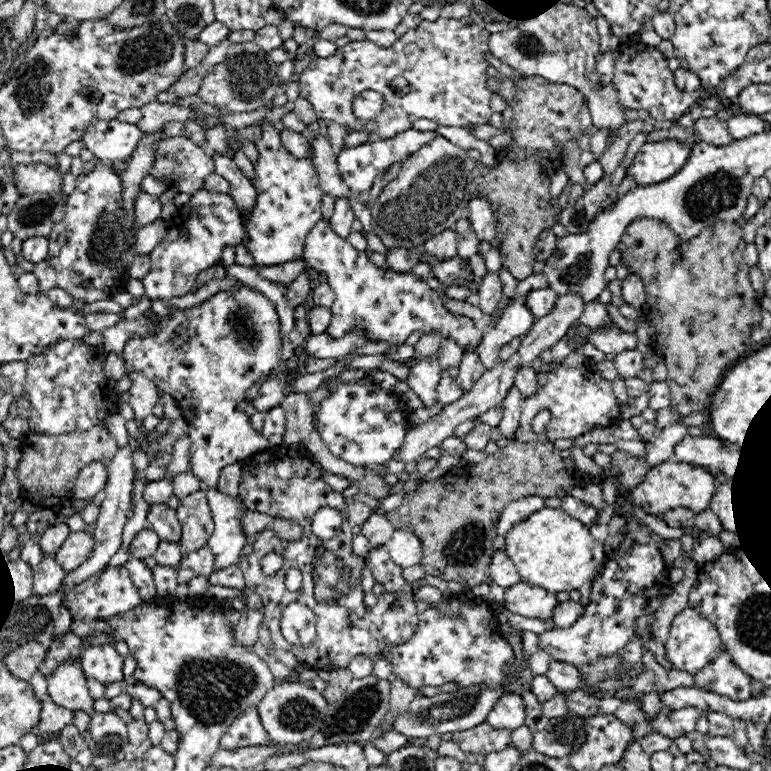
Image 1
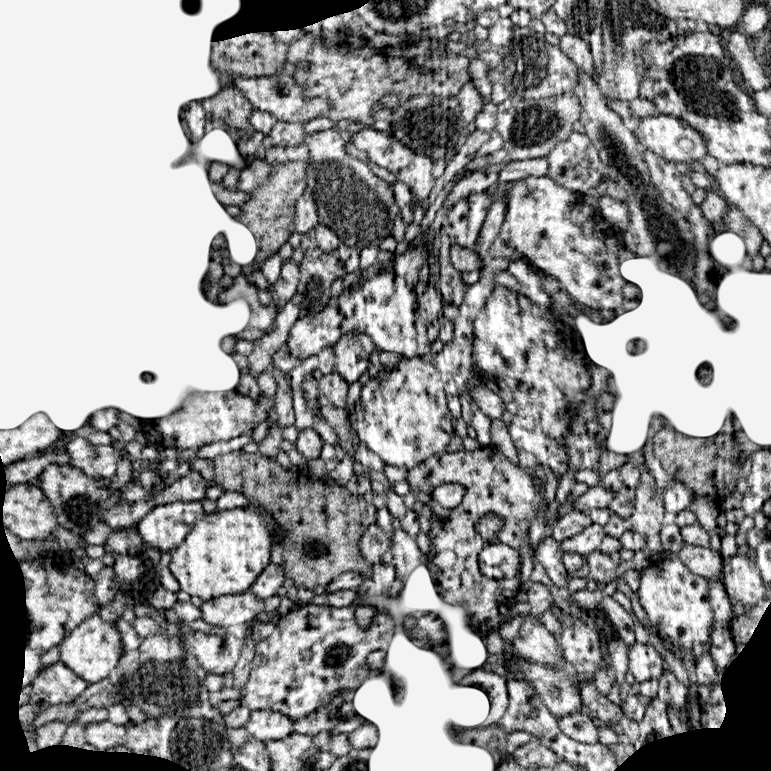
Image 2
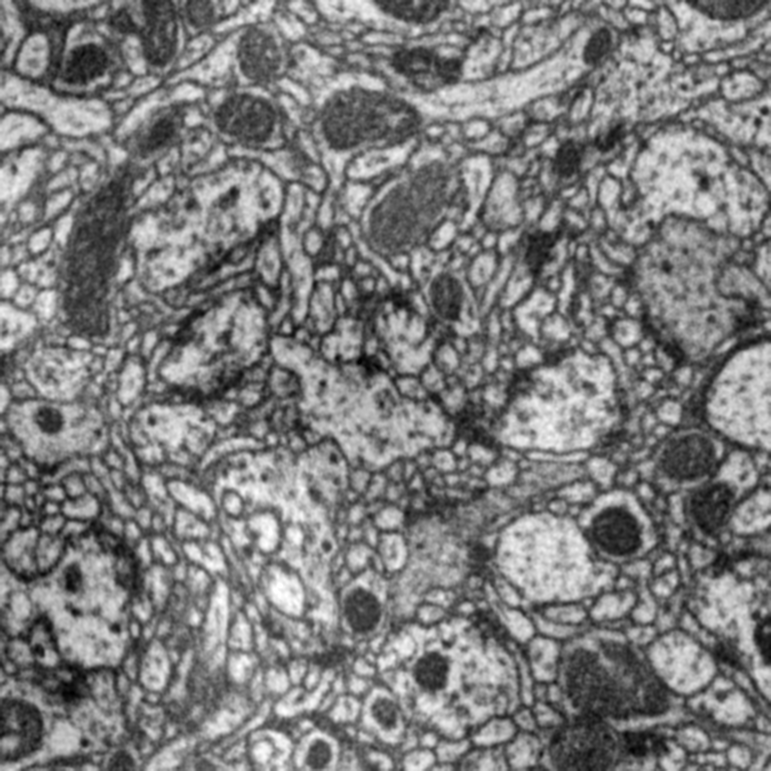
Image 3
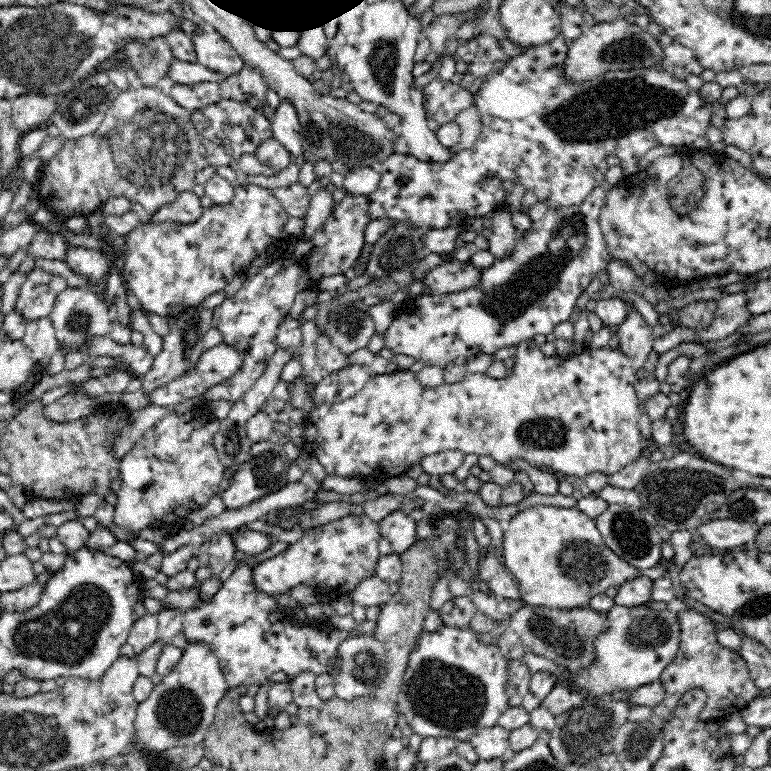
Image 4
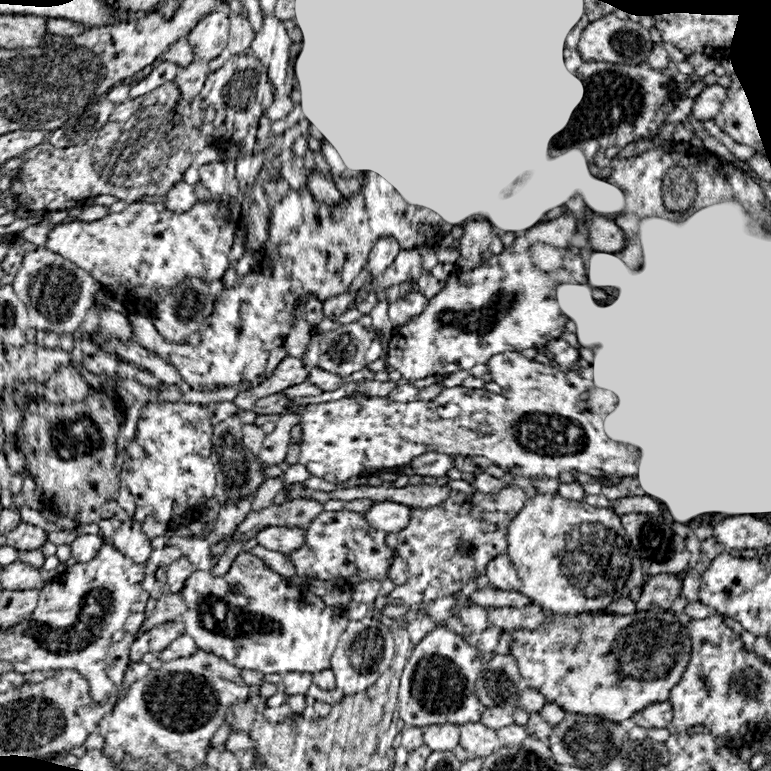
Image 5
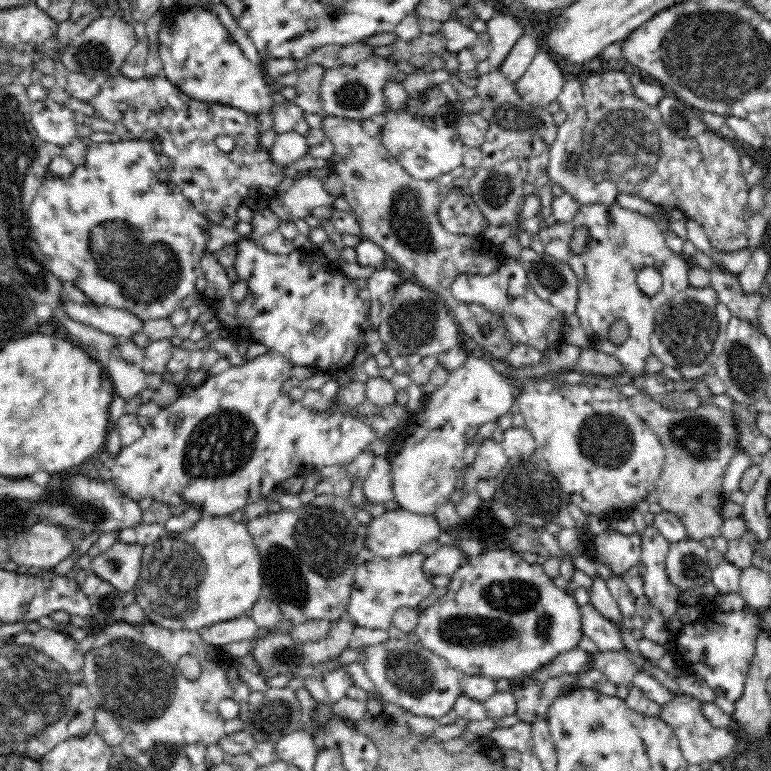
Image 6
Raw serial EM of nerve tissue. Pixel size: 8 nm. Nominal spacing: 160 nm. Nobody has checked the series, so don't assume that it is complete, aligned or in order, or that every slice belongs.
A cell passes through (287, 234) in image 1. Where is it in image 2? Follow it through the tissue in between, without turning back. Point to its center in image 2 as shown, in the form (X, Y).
(464, 218)

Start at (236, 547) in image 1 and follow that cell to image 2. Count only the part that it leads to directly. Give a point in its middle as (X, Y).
(549, 552)

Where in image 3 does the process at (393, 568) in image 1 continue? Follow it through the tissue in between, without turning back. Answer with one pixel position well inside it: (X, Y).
(455, 675)

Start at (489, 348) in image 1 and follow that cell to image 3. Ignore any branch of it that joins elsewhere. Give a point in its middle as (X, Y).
(528, 314)

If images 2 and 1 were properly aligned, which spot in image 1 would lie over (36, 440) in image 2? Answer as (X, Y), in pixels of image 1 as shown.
(729, 437)

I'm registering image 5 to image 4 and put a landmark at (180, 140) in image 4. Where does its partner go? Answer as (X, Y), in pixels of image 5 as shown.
(167, 132)

